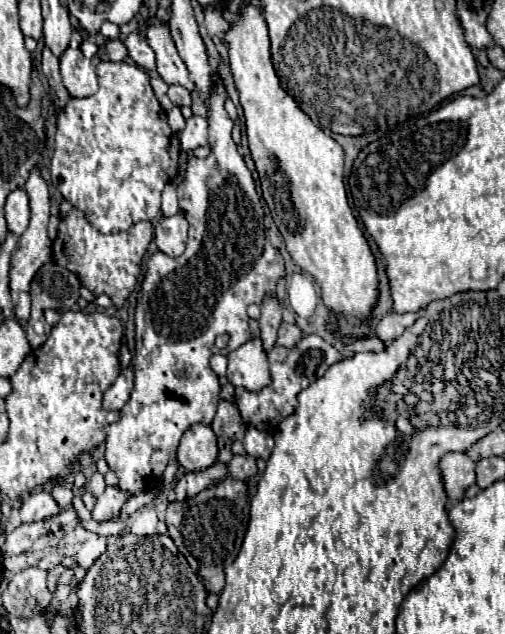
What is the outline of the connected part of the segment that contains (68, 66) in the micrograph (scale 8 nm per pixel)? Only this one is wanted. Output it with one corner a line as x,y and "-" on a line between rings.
67,48
63,56
59,58
61,64
61,76
71,96
85,98
97,92
97,72
91,60
83,56
83,52
77,48

